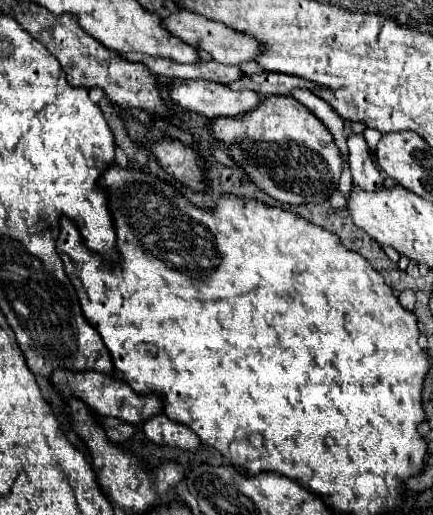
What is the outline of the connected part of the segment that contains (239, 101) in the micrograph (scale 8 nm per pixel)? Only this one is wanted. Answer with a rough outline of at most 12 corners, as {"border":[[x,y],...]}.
{"border":[[174,80],[172,100],[208,118],[238,116],[266,96],[208,80]]}

